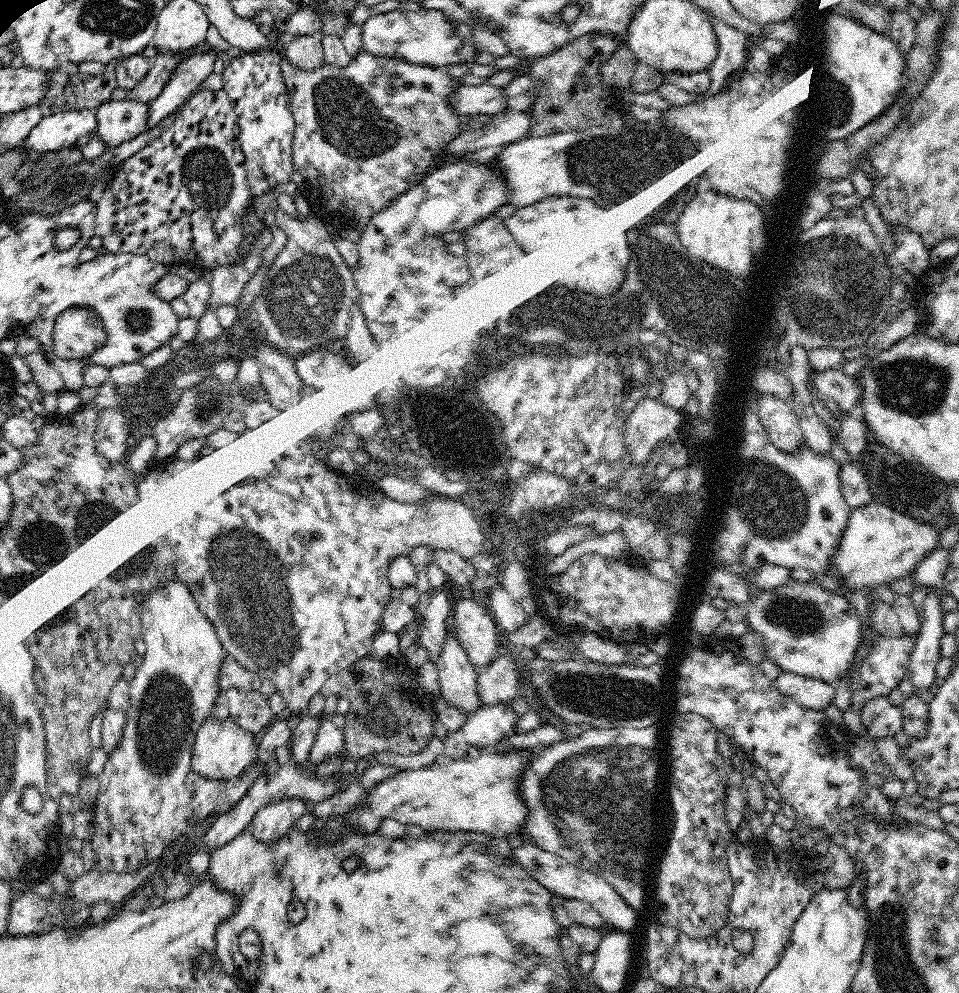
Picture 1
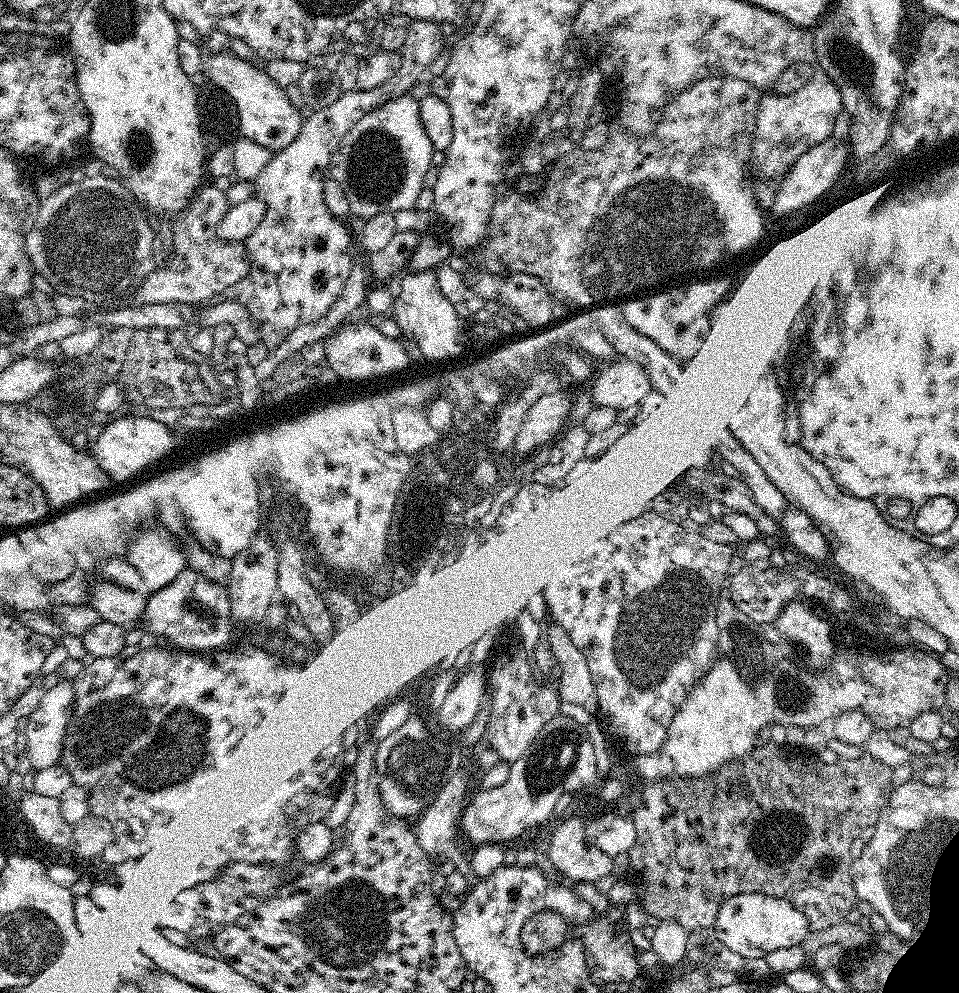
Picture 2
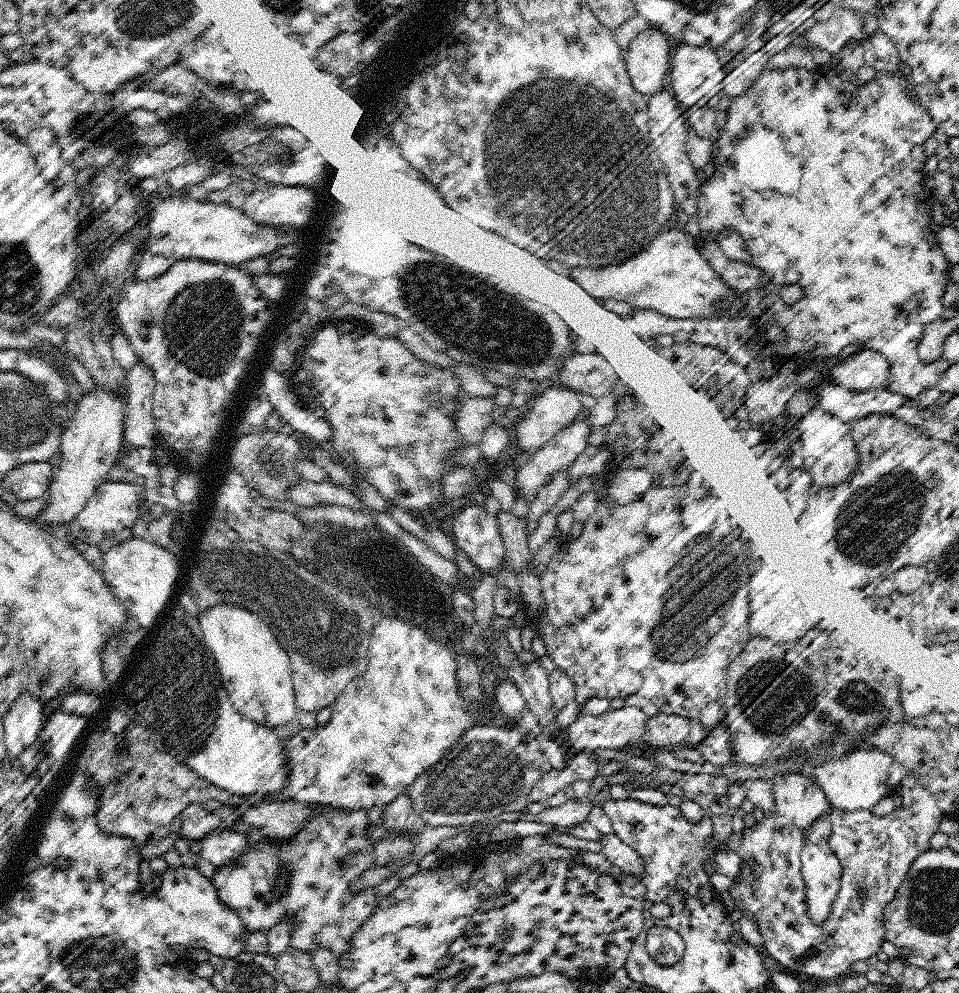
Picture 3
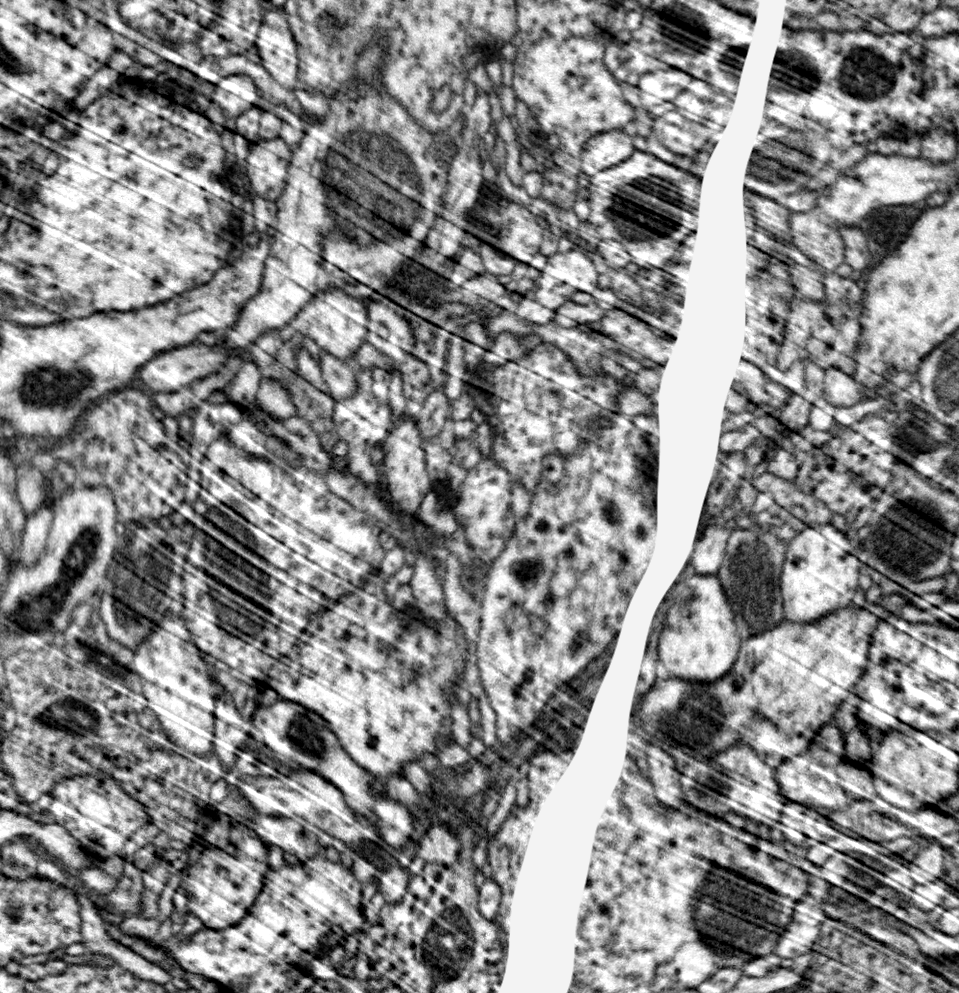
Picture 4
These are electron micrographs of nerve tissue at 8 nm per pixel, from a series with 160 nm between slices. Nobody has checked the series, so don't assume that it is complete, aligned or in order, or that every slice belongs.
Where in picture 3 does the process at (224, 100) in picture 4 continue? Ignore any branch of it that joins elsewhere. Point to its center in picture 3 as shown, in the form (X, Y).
(697, 72)

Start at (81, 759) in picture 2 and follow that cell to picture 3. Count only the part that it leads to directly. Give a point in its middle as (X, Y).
(308, 876)

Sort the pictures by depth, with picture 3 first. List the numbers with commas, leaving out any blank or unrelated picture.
3, 1, 2, 4

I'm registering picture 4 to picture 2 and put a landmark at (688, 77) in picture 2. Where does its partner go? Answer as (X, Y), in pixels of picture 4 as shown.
(414, 23)

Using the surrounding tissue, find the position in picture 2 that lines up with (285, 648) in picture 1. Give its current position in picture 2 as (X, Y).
(690, 583)

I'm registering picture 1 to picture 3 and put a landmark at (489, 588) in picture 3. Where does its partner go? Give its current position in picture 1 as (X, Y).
(416, 491)

